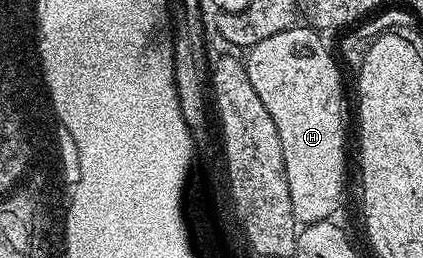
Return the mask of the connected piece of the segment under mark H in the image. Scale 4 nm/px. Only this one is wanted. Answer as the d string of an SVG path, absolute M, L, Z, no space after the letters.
M301 25L275 32L275 36L267 36L267 40L248 47L249 58L244 59L244 64L259 100L263 100L267 112L271 112L271 120L275 120L275 128L279 128L287 188L291 188L291 208L303 224L308 224L330 221L345 194L345 90L341 87L341 70L321 34Z

